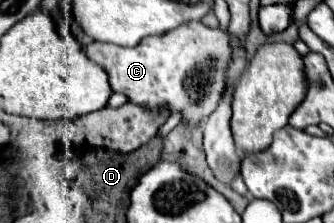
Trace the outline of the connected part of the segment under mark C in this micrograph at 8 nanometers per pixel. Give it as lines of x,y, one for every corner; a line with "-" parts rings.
187,21
165,35
145,37
133,49
95,41
85,45
83,53
109,73
111,89
123,93
129,103
149,111
165,109
169,115
181,113
181,121
193,129
205,125
207,117
223,101
229,63
233,61
231,39
227,29
211,29
203,21

